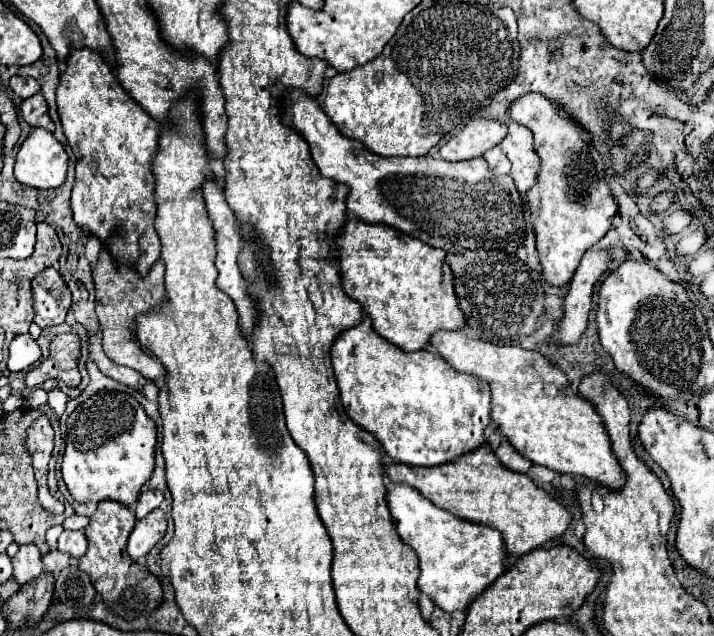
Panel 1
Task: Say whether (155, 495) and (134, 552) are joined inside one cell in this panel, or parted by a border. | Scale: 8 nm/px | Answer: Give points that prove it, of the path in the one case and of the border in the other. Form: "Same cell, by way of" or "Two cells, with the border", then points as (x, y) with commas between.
Two cells, with the border (138, 519), (141, 520), (141, 518), (145, 518), (147, 514), (150, 514), (153, 510), (156, 510), (157, 508), (164, 508)

